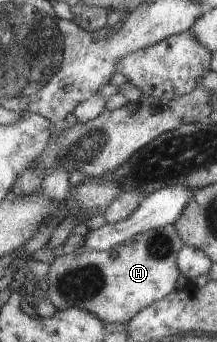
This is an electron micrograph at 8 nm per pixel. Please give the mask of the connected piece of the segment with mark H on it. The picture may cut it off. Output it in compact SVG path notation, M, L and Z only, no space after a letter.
M173 224L152 228L105 250L72 249L51 261L45 294L57 310L77 307L106 322L125 324L149 303L175 289L180 273L177 255L184 245Z

